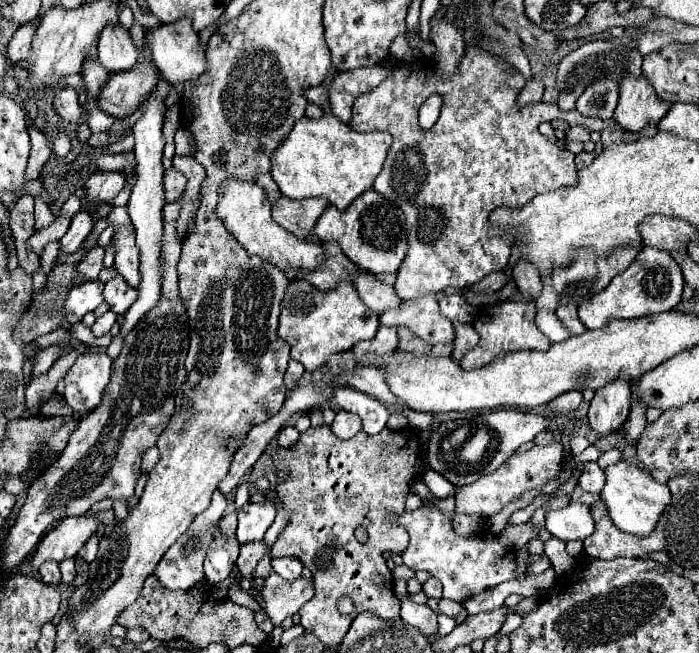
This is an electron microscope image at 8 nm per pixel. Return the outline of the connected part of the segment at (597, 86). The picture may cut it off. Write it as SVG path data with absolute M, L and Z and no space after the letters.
M611 78L595 80L585 88L585 92L577 100L577 110L583 116L609 120L613 118L613 110L619 102L619 84Z

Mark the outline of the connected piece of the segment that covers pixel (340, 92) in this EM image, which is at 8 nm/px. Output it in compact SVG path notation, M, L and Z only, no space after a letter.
M369 66L361 70L351 72L337 72L329 90L329 104L331 112L341 120L351 120L351 106L359 94L365 94L367 90L373 90L379 86L379 82L389 74L389 68L385 66Z

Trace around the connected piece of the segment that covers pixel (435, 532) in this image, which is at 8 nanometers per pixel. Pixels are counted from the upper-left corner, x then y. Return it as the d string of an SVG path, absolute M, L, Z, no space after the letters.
M421 506L413 512L405 512L399 516L399 524L405 526L411 536L409 548L401 554L403 564L415 572L425 570L439 578L443 584L443 598L465 602L469 594L479 594L515 578L517 562L513 548L505 546L499 536L459 536L439 506Z

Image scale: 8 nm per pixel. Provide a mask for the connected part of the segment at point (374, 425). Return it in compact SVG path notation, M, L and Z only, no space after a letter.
M337 390L337 394L333 394L333 402L339 404L339 408L357 414L367 434L379 434L387 424L389 412L381 402L369 398L367 394L361 394L357 390Z

